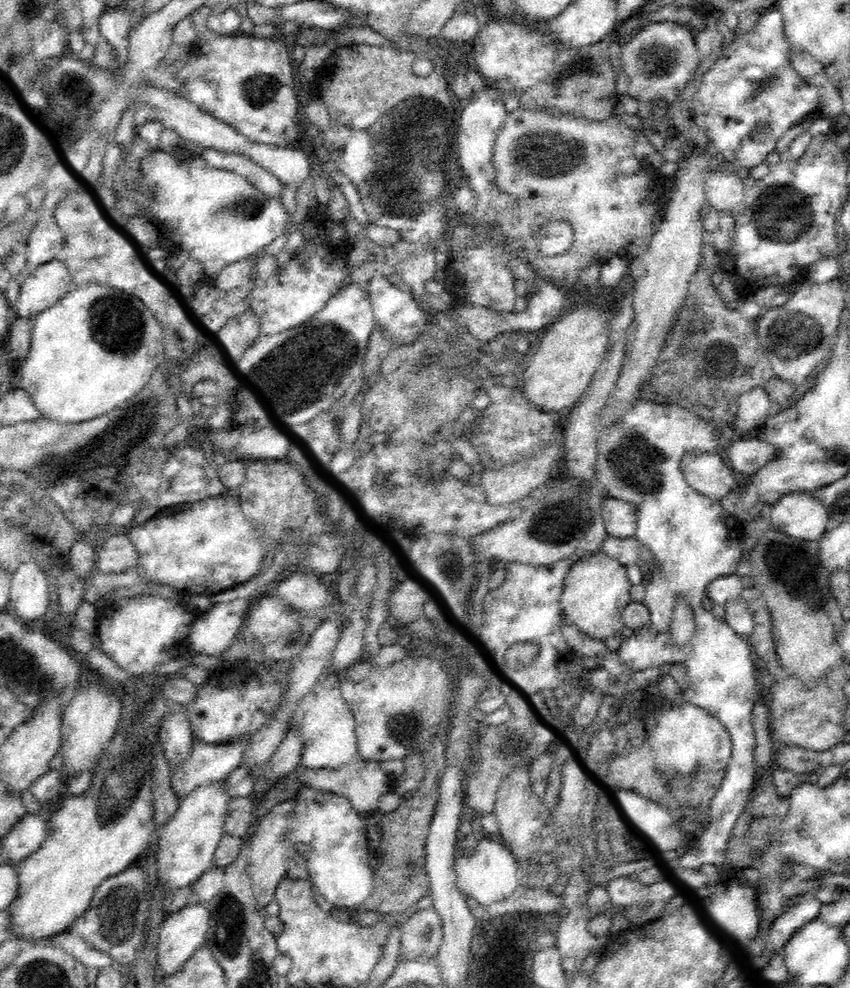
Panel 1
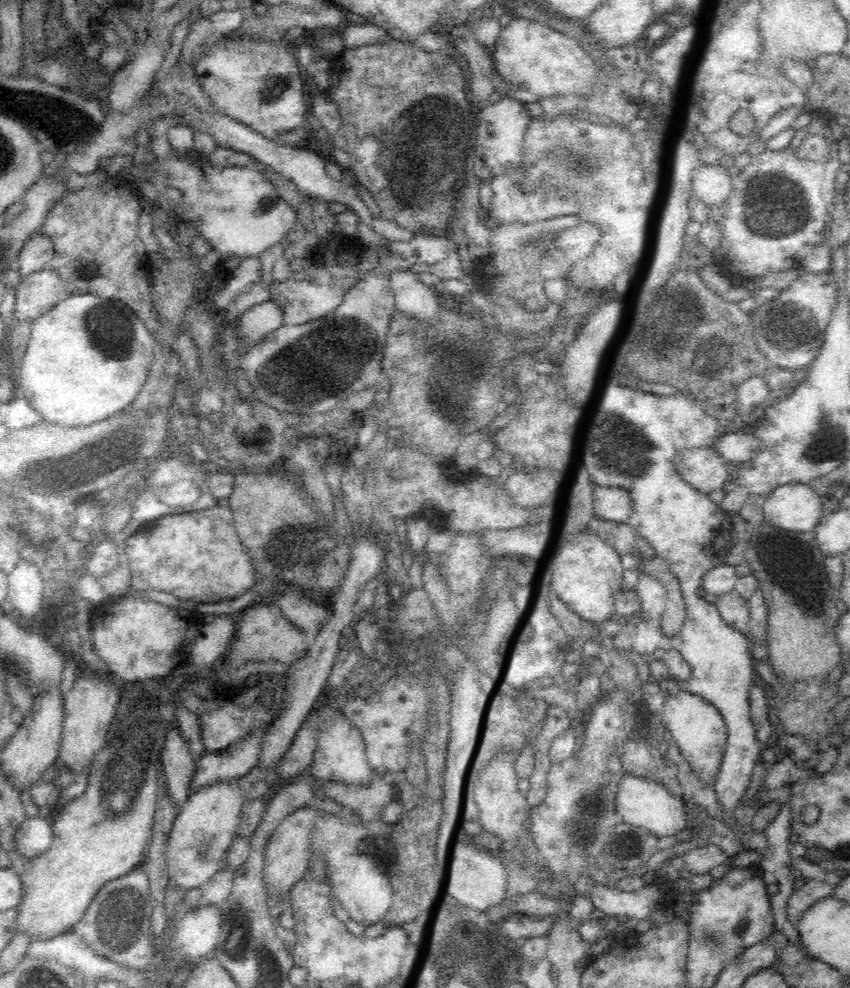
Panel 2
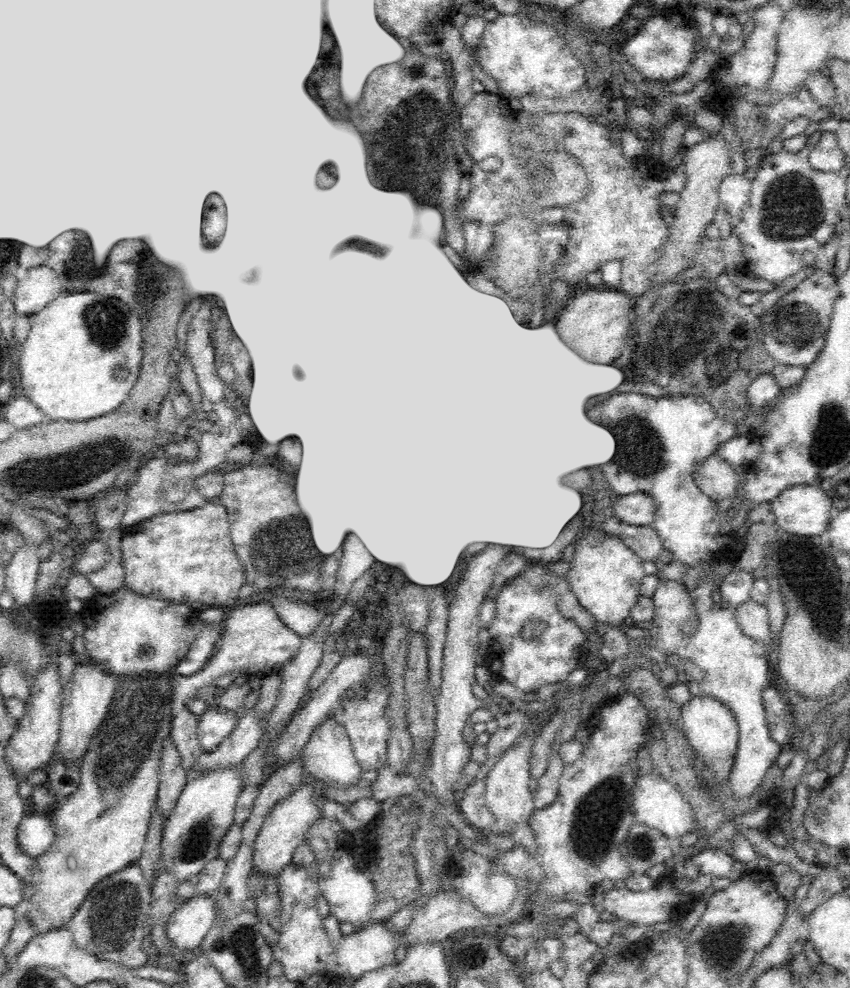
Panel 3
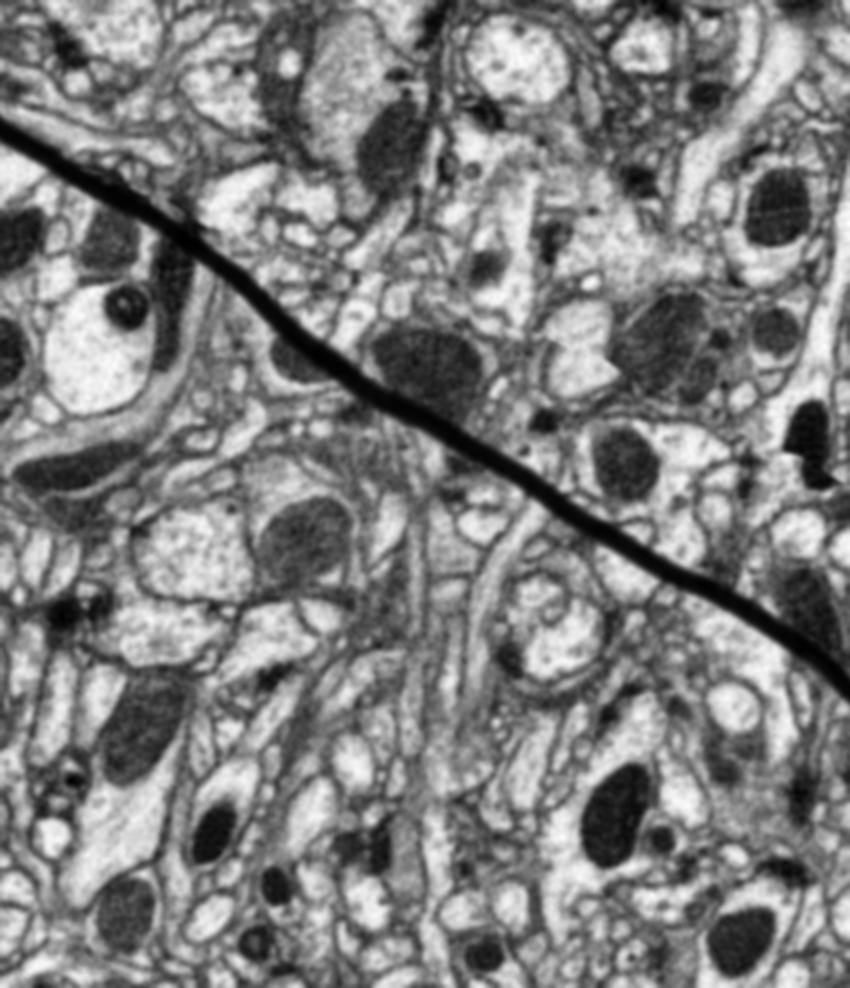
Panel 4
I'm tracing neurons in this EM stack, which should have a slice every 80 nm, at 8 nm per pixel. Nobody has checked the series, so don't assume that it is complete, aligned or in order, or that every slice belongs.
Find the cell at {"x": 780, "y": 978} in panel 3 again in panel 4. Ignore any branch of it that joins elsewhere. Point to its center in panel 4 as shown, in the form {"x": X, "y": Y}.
{"x": 792, "y": 982}

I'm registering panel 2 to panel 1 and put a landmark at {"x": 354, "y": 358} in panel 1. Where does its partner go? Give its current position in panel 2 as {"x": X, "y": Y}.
{"x": 375, "y": 352}

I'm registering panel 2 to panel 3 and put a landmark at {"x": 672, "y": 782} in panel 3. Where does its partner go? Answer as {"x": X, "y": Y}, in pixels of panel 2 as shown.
{"x": 660, "y": 779}

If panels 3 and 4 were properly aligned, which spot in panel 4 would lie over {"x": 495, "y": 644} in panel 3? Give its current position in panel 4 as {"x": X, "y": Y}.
{"x": 515, "y": 635}

